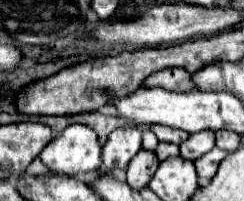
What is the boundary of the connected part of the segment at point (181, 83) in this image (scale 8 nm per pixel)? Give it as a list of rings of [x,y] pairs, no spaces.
[[[166,68],[166,70],[150,74],[142,82],[142,88],[164,88],[164,90],[170,90],[170,92],[188,92],[194,86],[192,86],[190,74],[186,70]]]

